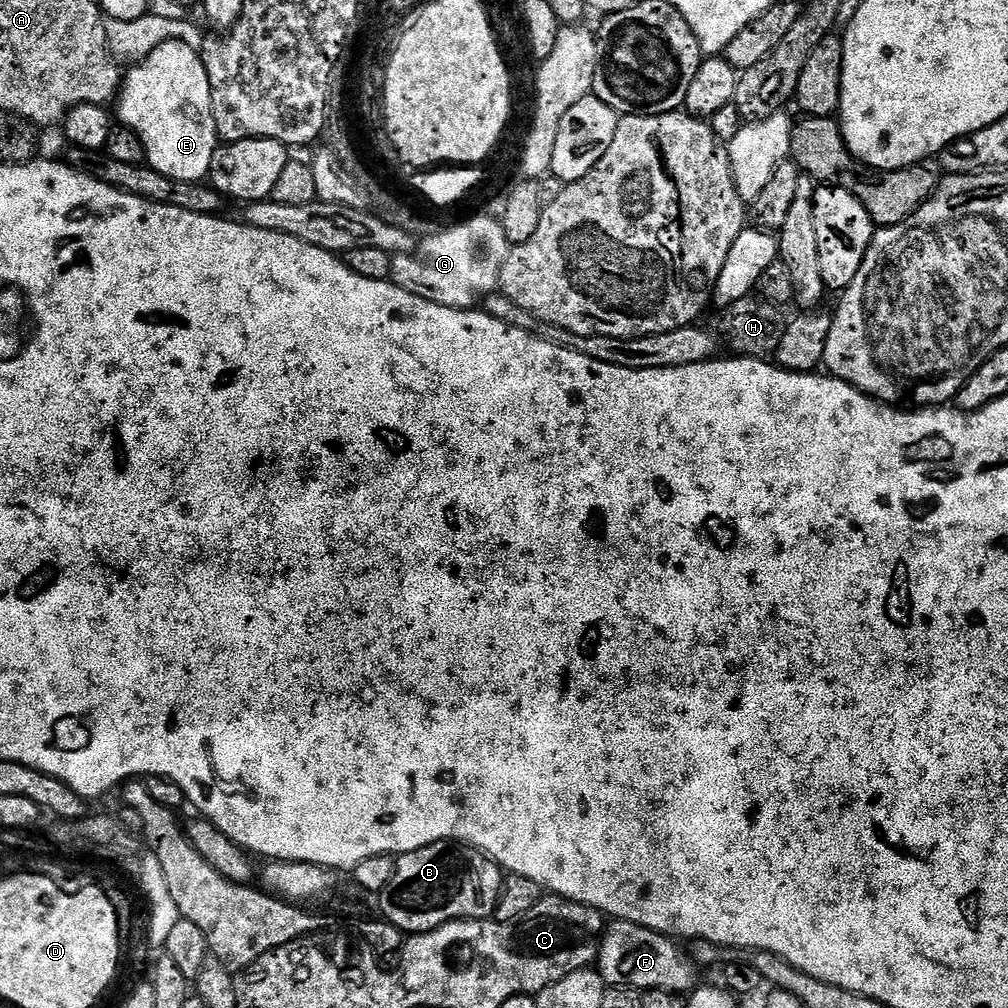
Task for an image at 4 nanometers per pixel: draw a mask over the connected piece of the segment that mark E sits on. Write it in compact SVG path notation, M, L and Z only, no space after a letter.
M182 41L162 42L145 60L127 69L118 93L119 104L119 123L138 134L148 167L158 170L158 174L166 174L166 178L182 182L200 182L207 177L218 147L218 137L210 102L210 78L199 51Z

